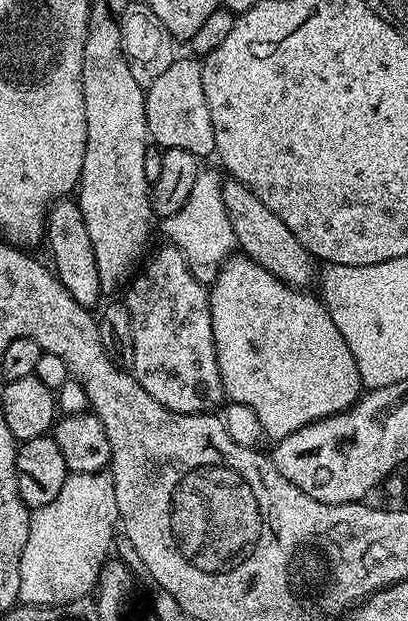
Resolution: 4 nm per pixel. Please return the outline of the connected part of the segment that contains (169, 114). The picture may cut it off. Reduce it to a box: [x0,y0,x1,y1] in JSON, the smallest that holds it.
[145,57,215,157]

